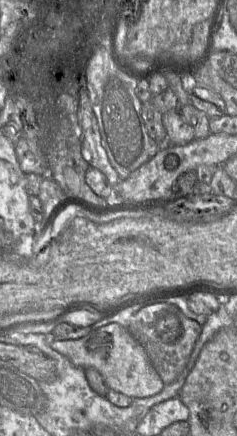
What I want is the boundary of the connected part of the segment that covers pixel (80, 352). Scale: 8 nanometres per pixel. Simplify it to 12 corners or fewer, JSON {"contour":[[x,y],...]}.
{"contour":[[111,323],[47,343],[107,387],[134,398],[164,383],[143,346]]}

